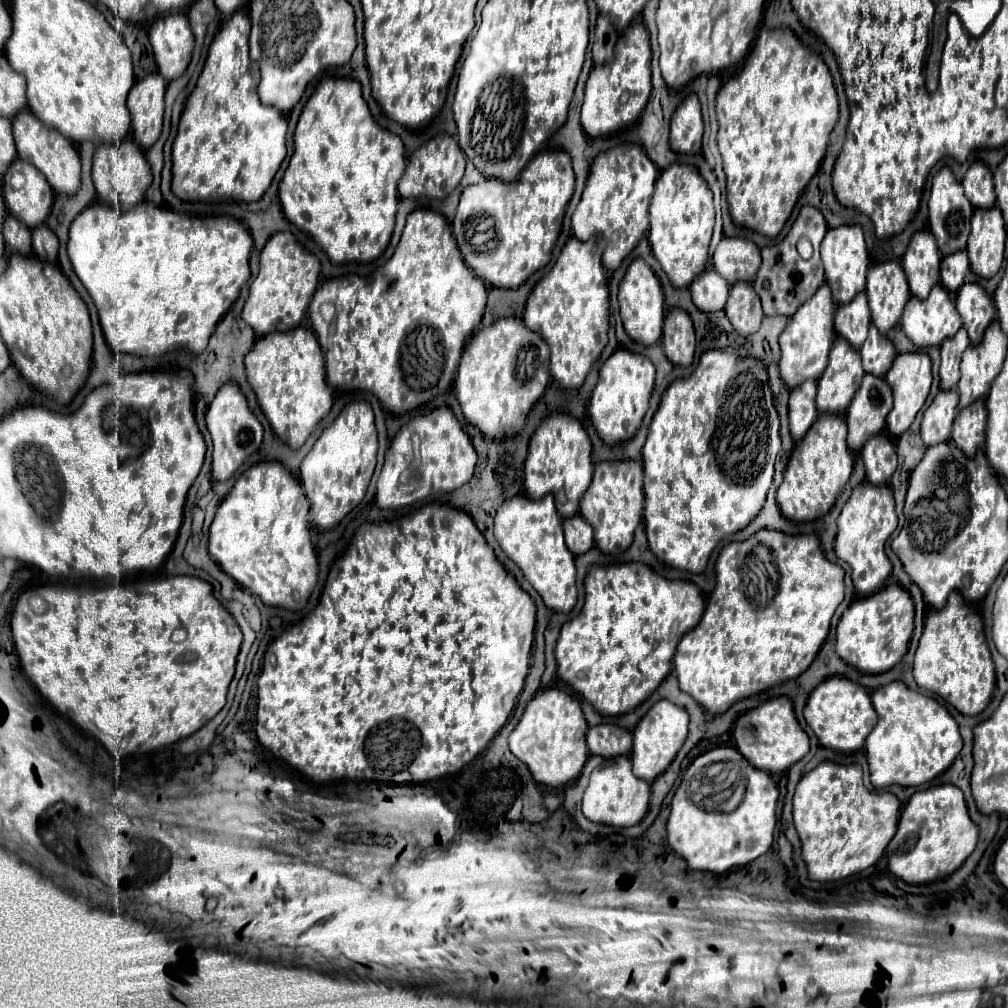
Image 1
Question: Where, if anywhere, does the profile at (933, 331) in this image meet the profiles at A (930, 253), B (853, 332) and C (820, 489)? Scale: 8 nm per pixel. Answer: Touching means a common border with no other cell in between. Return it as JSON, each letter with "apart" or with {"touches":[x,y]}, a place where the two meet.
{"A":{"touches":[928,293]},"B":"apart","C":"apart"}

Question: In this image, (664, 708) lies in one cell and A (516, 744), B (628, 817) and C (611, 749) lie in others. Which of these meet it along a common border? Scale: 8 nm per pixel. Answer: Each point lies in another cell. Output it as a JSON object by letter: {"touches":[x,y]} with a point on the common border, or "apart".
{"A":"apart","B":{"touches":[634,773]},"C":{"touches":[631,743]}}

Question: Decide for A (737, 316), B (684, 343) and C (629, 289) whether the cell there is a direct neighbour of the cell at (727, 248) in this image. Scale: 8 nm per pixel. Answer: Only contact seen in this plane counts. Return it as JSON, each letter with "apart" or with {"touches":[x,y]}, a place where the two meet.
{"A":{"touches":[741,281]},"B":"apart","C":"apart"}

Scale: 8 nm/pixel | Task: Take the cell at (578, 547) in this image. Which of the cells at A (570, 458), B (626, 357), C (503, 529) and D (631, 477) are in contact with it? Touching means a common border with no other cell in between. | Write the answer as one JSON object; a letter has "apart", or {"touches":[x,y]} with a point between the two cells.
{"A":{"touches":[570,516]},"B":"apart","C":{"touches":[564,540]},"D":{"touches":[590,525]}}

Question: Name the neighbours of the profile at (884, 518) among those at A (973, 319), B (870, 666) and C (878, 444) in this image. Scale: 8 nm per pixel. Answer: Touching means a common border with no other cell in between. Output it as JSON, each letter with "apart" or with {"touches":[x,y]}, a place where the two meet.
{"A":"apart","B":{"touches":[875,591]},"C":{"touches":[875,483]}}

